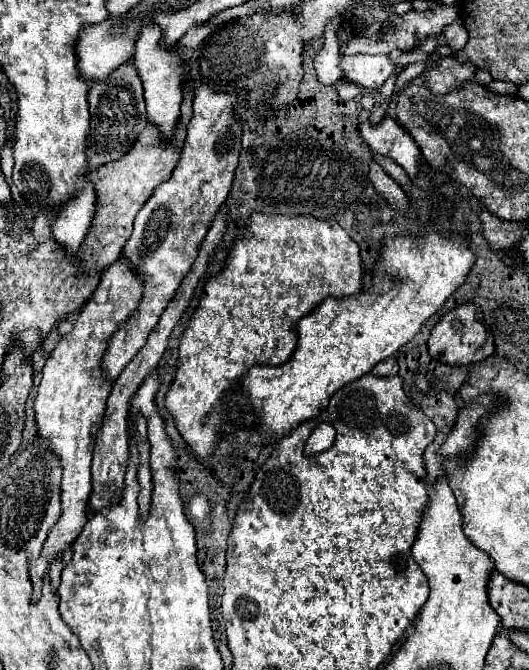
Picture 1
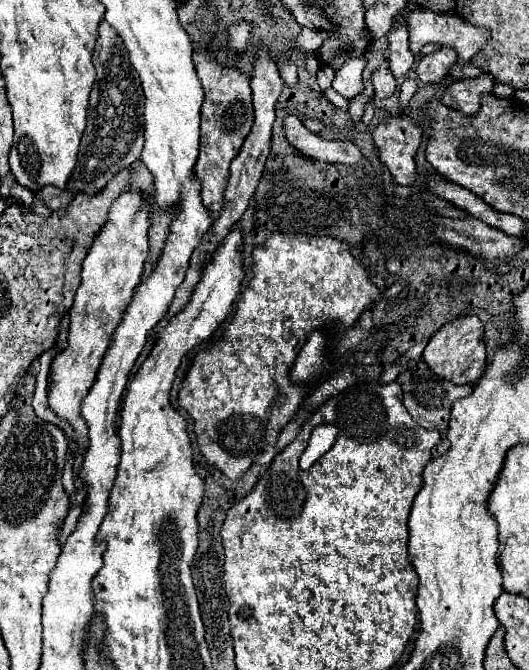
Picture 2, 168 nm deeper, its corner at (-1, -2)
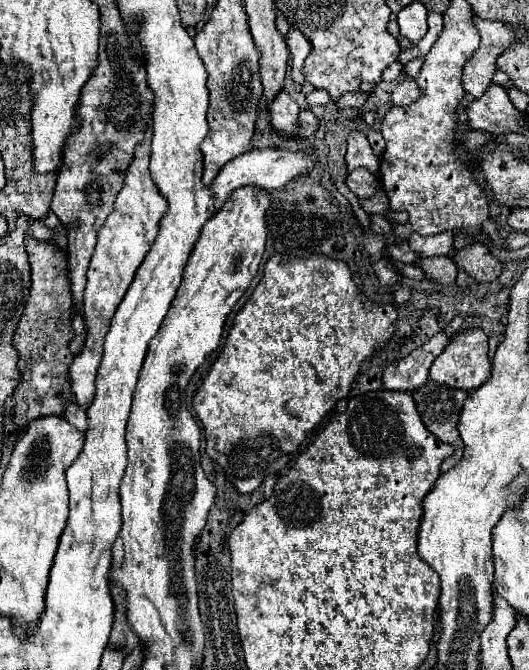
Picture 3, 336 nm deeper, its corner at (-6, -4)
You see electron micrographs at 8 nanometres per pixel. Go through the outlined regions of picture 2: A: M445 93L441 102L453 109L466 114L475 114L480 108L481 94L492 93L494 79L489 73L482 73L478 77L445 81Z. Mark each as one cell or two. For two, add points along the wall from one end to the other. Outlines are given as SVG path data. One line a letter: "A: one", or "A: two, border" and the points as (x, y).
A: one

